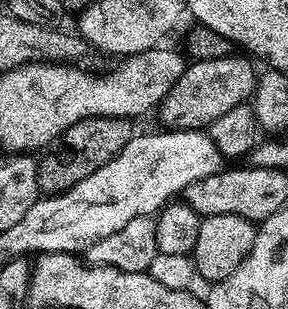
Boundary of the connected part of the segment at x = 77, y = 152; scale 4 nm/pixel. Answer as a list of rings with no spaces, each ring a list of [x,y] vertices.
[[[93,116],[64,130],[62,135],[41,153],[38,160],[38,190],[42,194],[67,192],[76,182],[84,182],[88,174],[96,174],[100,166],[120,154],[135,135],[131,121],[124,116]]]

